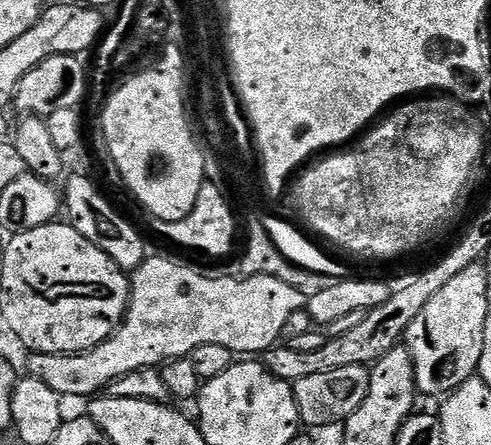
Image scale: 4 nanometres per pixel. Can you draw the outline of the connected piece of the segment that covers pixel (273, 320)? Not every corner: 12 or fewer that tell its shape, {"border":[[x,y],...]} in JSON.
{"border":[[149,255],[128,309],[85,352],[27,375],[92,398],[198,346],[263,354],[305,293]]}

